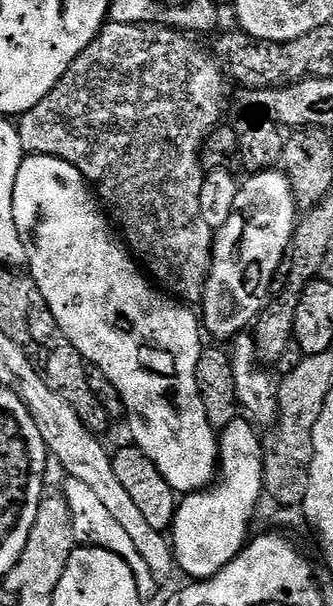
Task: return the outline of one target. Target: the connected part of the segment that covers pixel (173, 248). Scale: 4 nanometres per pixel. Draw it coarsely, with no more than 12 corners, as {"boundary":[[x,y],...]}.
{"boundary":[[108,21],[17,126],[166,294],[203,302],[198,38]]}

